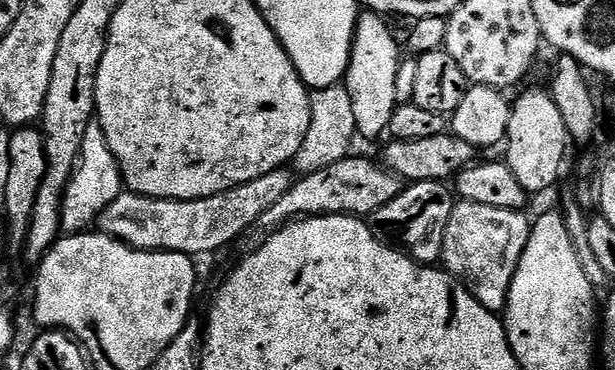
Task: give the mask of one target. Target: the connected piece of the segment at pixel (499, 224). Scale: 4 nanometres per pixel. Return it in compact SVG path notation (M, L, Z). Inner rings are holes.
M458 202L451 213L451 221L447 221L440 262L444 270L473 294L479 305L494 313L504 312L519 257L523 257L523 249L529 240L530 226L530 216L521 211Z

